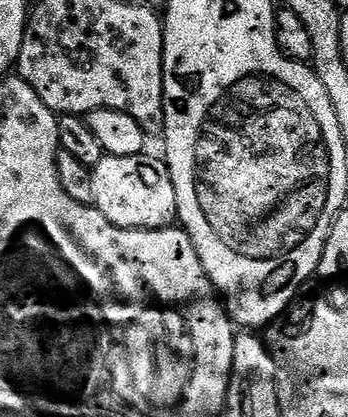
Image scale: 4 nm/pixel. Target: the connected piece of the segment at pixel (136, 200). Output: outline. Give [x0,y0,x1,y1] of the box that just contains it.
[91,152,177,229]

